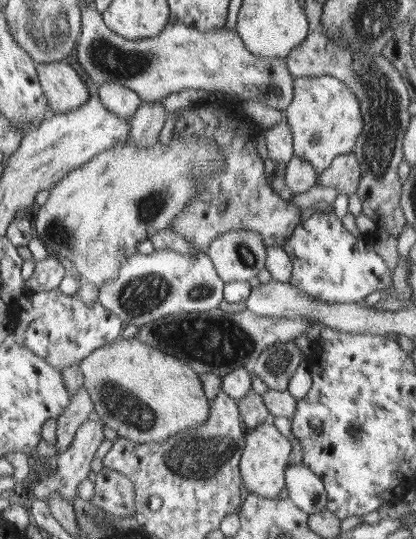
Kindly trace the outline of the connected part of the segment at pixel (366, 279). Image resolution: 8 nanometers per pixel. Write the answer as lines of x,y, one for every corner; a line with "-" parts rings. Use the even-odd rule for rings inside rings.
307,212
300,222
294,227
289,239
281,246
288,255
291,262
291,275
287,280
294,288
303,292
305,296
311,296
313,300
320,302
344,302
358,303
374,290
382,290
382,294
391,285
391,273
384,261
374,253
372,243
376,237
376,232
358,238
354,237
348,230
344,229
334,213

